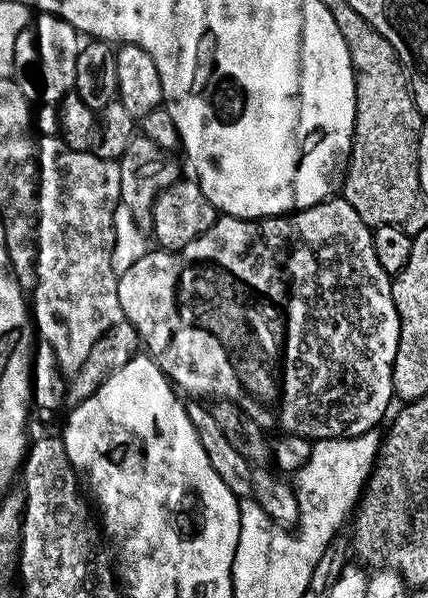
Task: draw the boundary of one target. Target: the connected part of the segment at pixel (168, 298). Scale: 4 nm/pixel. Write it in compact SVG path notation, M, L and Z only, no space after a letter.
M330 197L330 198L328 198L328 199L326 199L326 200L324 200L324 201L322 201L322 202L320 202L320 203L317 203L317 204L316 204L316 205L315 205L315 206L314 206L314 207L306 207L306 208L304 208L304 209L297 209L297 210L294 210L294 211L293 211L293 212L292 212L292 213L286 213L286 214L284 214L284 215L275 215L275 216L272 216L272 217L266 217L266 218L263 218L263 219L240 219L240 218L239 218L239 217L235 217L235 216L234 216L234 215L221 215L221 216L220 216L220 217L219 217L219 218L218 218L218 219L216 219L216 220L215 220L215 221L214 221L214 223L213 223L213 224L212 224L212 225L211 225L211 229L207 229L207 230L206 230L206 231L204 231L204 233L203 233L203 234L202 234L202 235L200 235L200 236L199 236L199 237L195 237L195 241L191 241L191 245L187 245L187 246L186 246L186 247L185 247L185 248L183 248L183 249L182 249L182 251L166 251L166 250L164 250L164 249L149 249L149 250L146 250L146 253L145 253L145 255L144 255L144 256L143 256L143 257L139 257L139 261L135 261L135 265L131 265L131 269L127 269L127 270L126 270L126 271L122 271L122 272L120 272L120 274L118 274L118 277L117 277L117 292L118 292L118 293L119 293L119 305L120 305L120 306L121 306L121 313L122 313L122 316L123 316L123 319L124 319L124 322L127 322L127 323L130 323L130 324L131 324L131 325L135 325L135 329L136 329L136 330L137 330L137 332L138 332L138 333L139 333L139 337L140 337L140 338L141 338L141 341L142 341L142 344L145 344L145 345L148 345L148 343L150 343L150 345L151 345L151 346L153 346L153 347L157 347L157 346L159 346L159 345L160 345L160 343L169 343L169 342L171 342L171 341L172 341L172 339L177 339L177 338L179 338L179 337L180 337L180 335L181 335L181 347L157 347L157 348L155 348L155 349L154 349L154 351L151 351L151 358L152 358L152 360L153 360L153 362L154 362L154 363L156 363L156 364L157 364L157 366L158 366L158 367L160 367L160 369L161 369L161 373L162 373L162 375L165 375L165 376L166 376L166 377L168 377L168 379L170 379L170 380L171 380L171 381L172 381L172 382L173 382L173 383L174 383L174 384L176 384L176 386L177 386L177 387L178 387L178 388L180 388L180 390L181 390L181 391L182 391L182 392L184 392L184 391L183 391L183 390L185 390L185 391L186 391L186 393L187 393L187 394L189 394L189 397L205 397L205 396L201 396L201 395L214 395L214 397L215 397L215 398L214 398L214 400L217 400L217 401L224 401L224 402L227 402L227 403L234 403L234 404L235 404L235 405L236 405L236 407L240 407L240 408L241 408L241 410L242 410L242 411L244 411L244 412L245 412L245 414L247 414L247 415L250 415L250 416L251 416L251 417L252 417L252 418L253 418L253 419L254 419L254 420L255 420L255 422L256 422L256 423L257 423L257 424L259 424L259 426L261 426L261 427L262 427L262 429L270 429L270 428L269 428L269 427L278 427L278 429L279 429L279 430L278 430L278 432L281 432L281 433L284 433L284 434L286 434L286 435L299 435L299 436L301 436L301 438L303 438L303 439L307 439L307 440L310 440L310 441L316 441L316 440L319 440L319 439L350 439L350 437L351 437L351 436L353 436L353 435L358 435L358 434L359 434L359 433L367 433L367 432L368 432L368 431L371 431L371 430L374 430L374 428L376 428L376 427L377 427L377 426L378 426L378 424L377 424L377 422L379 422L379 421L380 421L380 419L381 419L381 418L383 418L383 417L384 417L384 415L385 415L385 410L387 410L387 409L388 409L388 407L389 407L389 402L391 402L391 401L392 401L392 402L394 402L394 399L395 399L395 396L394 396L394 394L393 394L393 362L394 362L394 361L395 361L395 353L396 353L396 352L397 352L397 346L398 346L398 345L399 345L399 333L400 333L400 332L401 332L401 322L400 322L400 321L399 321L399 317L398 317L398 316L397 316L397 310L396 310L396 309L395 309L395 301L394 301L394 300L393 300L393 284L392 284L392 282L391 282L391 276L389 276L389 274L387 274L387 273L386 273L386 271L385 271L385 270L384 270L384 269L383 269L383 265L379 265L379 257L375 257L375 245L374 245L374 244L373 244L373 231L372 231L372 230L371 230L371 229L370 229L370 228L369 228L369 227L368 227L368 225L367 225L367 224L364 224L364 223L363 223L363 221L362 221L362 220L361 220L361 218L360 218L360 217L359 217L359 213L355 213L355 209L354 209L354 208L353 208L353 207L352 207L352 205L351 205L351 204L349 204L349 202L347 202L347 200L345 200L345 199L344 199L344 197Z

